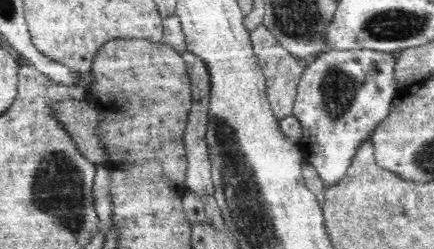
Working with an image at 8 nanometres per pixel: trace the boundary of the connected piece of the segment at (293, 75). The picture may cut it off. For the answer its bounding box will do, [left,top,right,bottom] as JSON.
[250,24,306,120]

